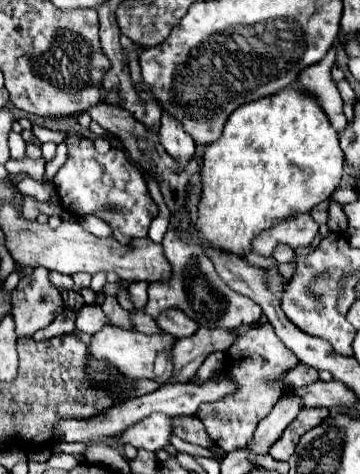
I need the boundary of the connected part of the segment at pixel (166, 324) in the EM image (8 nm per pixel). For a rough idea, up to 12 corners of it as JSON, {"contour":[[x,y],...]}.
{"contour":[[167,308],[155,318],[163,332],[175,338],[199,328],[185,312]]}

